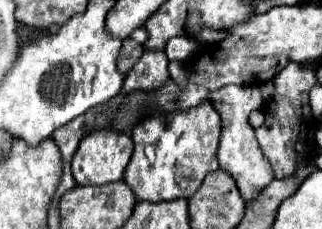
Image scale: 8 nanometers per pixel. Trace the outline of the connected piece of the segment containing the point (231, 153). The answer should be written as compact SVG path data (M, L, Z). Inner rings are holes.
M224 86L210 96L210 102L222 116L222 126L224 126L222 138L220 138L220 148L218 148L220 168L232 174L244 200L250 202L254 198L254 192L258 194L268 182L274 180L272 168L254 138L254 128L248 124L250 112L256 108L262 108L262 104L264 104L262 90L258 86ZM244 88L252 88L252 90L244 90Z

